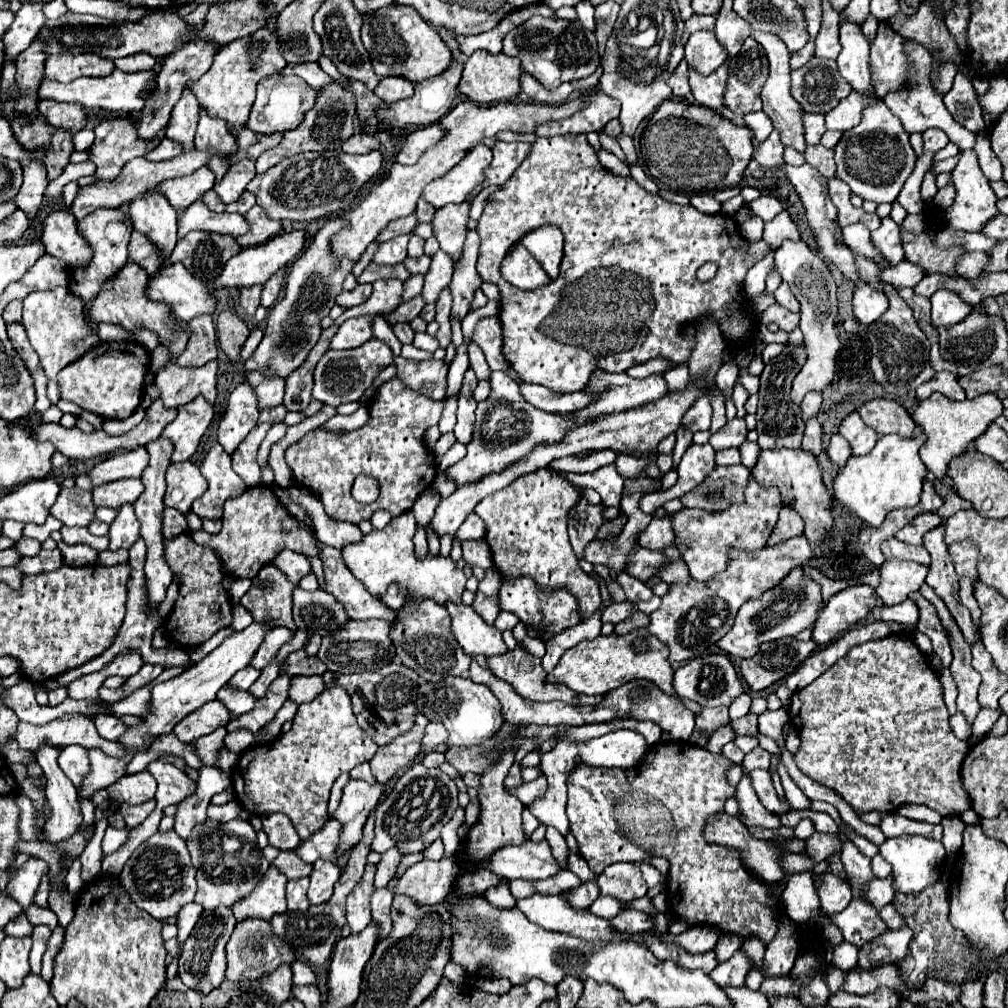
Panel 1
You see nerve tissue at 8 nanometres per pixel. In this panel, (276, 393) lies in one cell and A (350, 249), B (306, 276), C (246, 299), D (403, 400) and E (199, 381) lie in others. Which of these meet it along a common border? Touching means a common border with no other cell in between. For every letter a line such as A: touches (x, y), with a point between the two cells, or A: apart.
A: apart
B: touches (264, 375)
C: apart
D: apart
E: apart

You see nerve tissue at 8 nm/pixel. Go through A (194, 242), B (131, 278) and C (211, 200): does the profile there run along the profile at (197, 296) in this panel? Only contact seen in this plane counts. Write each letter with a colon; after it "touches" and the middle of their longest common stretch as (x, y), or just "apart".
A: touches (188, 271)
B: touches (161, 302)
C: apart

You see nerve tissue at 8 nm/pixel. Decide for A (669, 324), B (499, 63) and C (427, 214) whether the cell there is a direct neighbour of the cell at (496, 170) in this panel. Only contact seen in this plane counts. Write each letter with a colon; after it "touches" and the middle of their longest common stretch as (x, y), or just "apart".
A: touches (519, 166)
B: apart
C: apart

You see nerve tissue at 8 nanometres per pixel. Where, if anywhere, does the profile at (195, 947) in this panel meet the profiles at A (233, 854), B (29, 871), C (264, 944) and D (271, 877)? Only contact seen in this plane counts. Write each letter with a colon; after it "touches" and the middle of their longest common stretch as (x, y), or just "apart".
A: touches (218, 907)
B: apart
C: touches (225, 950)
D: touches (234, 915)

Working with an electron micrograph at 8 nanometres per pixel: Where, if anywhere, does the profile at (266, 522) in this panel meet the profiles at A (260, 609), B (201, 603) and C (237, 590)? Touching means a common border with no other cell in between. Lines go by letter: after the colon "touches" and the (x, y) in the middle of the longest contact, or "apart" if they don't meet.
A: touches (261, 567)
B: touches (222, 564)
C: touches (244, 577)

